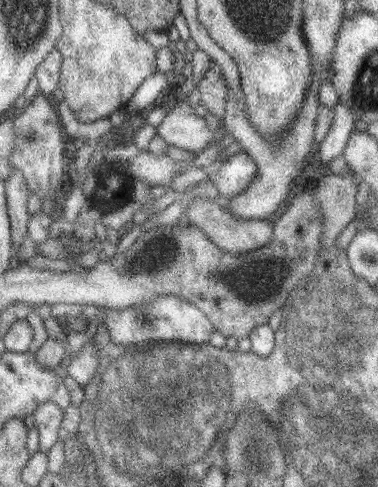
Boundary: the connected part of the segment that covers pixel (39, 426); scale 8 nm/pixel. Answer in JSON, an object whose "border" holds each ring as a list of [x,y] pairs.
{"border":[[[54,403],[38,405],[33,411],[33,425],[38,431],[38,453],[48,454],[57,448],[56,435],[62,423],[63,409]]]}

